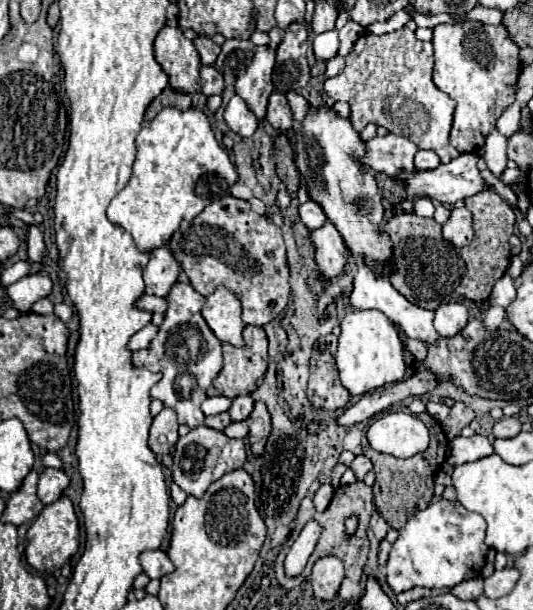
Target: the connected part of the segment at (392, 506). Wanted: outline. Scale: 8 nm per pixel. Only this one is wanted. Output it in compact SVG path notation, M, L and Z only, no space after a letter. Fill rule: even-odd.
M424 414L424 424L428 424L430 432L430 444L424 452L412 456L412 458L394 458L390 454L382 454L370 448L368 440L362 440L364 456L368 456L374 462L375 484L373 485L373 495L376 508L382 514L382 518L396 530L400 530L406 520L416 512L416 508L424 508L429 505L434 495L435 474L440 470L442 462L446 460L446 450L448 450L448 440L444 436L442 426L428 414ZM419 495L425 495L423 498L426 503L420 501ZM425 504L425 505L423 505Z

